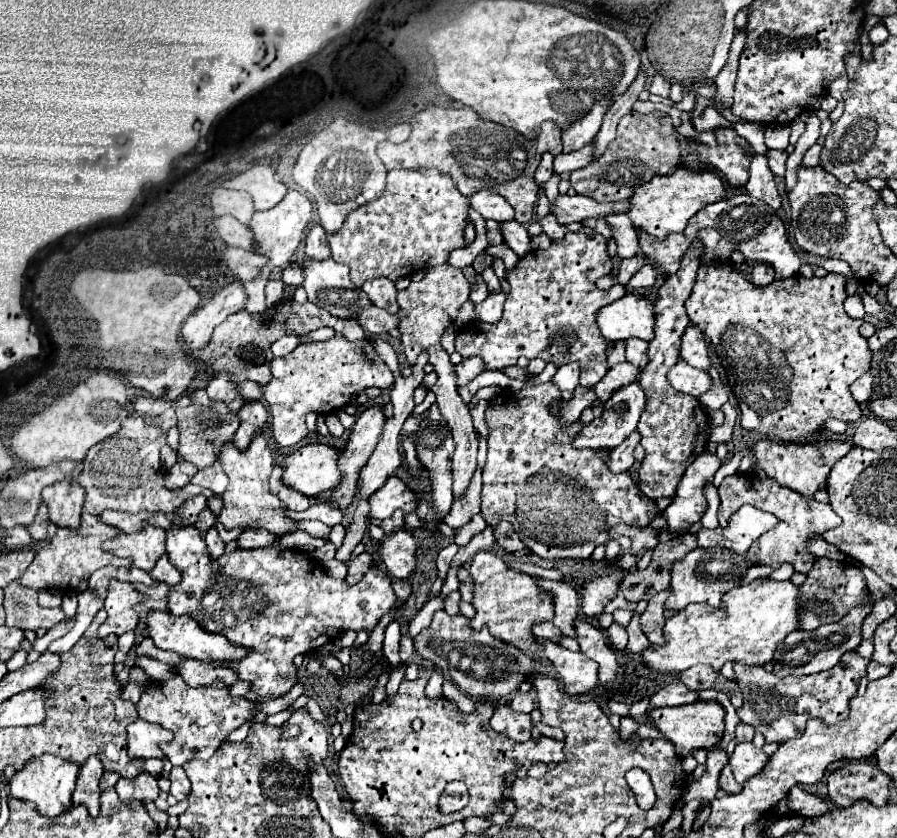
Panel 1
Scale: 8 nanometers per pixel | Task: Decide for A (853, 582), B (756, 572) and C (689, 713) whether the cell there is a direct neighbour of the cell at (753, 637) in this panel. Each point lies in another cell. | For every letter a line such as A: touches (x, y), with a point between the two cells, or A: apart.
A: touches (801, 606)
B: touches (753, 581)
C: apart

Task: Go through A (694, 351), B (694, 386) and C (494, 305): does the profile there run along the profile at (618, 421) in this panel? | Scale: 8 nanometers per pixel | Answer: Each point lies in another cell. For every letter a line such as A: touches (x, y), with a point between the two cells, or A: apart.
A: apart
B: apart
C: apart

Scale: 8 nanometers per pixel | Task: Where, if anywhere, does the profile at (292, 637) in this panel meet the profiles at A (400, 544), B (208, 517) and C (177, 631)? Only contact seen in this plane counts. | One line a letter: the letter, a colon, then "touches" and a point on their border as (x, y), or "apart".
A: touches (387, 572)
B: touches (198, 531)
C: touches (218, 633)

